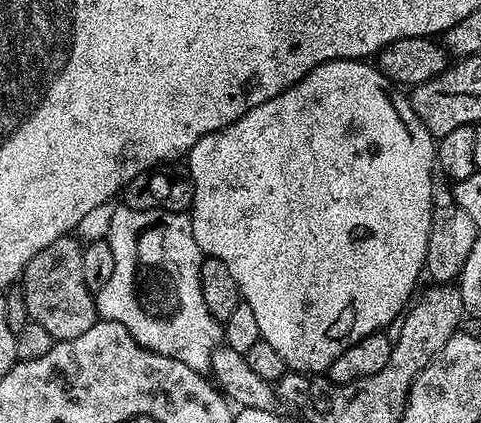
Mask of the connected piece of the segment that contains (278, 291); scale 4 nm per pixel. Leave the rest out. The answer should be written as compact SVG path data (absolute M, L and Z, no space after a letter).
M364 59L329 60L315 66L315 70L307 73L286 92L247 109L239 119L223 126L218 132L199 138L199 142L195 142L187 154L187 171L193 179L191 219L195 242L199 242L205 256L217 256L227 262L231 278L235 278L241 291L242 301L251 306L259 322L261 338L275 346L286 369L306 374L324 373L335 362L335 358L347 350L349 344L367 338L367 334L372 332L388 329L392 321L406 311L418 291L417 279L425 272L425 255L435 207L435 137L415 114L408 95L394 88L395 85L376 66Z

